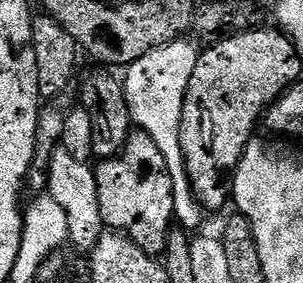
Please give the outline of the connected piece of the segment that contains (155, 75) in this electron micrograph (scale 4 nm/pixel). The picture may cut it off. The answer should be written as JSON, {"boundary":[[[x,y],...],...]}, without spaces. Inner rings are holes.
{"boundary":[[[177,39],[163,48],[152,50],[146,56],[140,57],[126,69],[123,85],[132,123],[151,136],[158,145],[159,152],[163,153],[168,170],[171,172],[175,196],[174,219],[182,229],[192,230],[191,228],[200,226],[205,212],[193,194],[181,148],[182,105],[185,102],[191,73],[194,72],[199,57],[198,49],[194,49],[188,42]]]}

